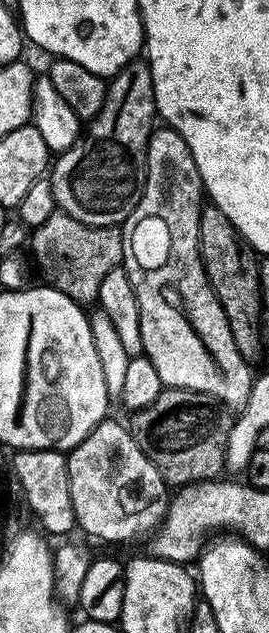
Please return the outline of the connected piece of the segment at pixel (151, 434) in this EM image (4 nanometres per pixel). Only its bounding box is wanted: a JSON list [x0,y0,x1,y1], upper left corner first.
[130,388,234,488]

